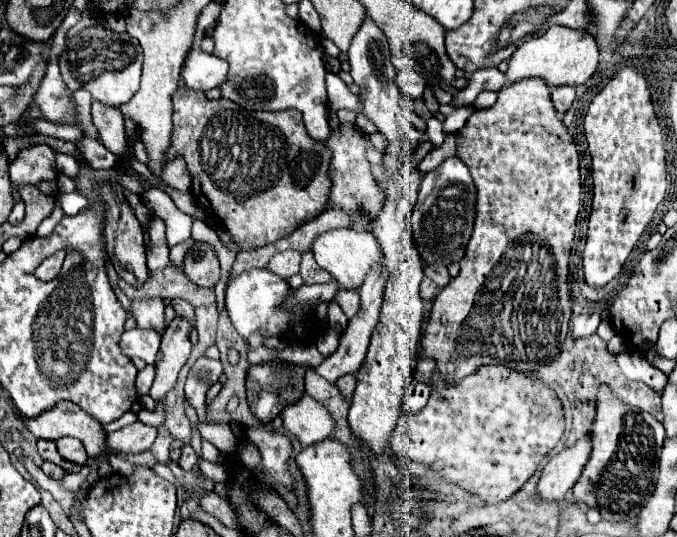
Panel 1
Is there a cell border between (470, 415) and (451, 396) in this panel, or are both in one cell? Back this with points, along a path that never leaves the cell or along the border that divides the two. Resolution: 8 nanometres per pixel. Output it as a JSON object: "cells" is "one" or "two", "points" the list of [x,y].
{"cells":"one","points":[[460,402]]}

